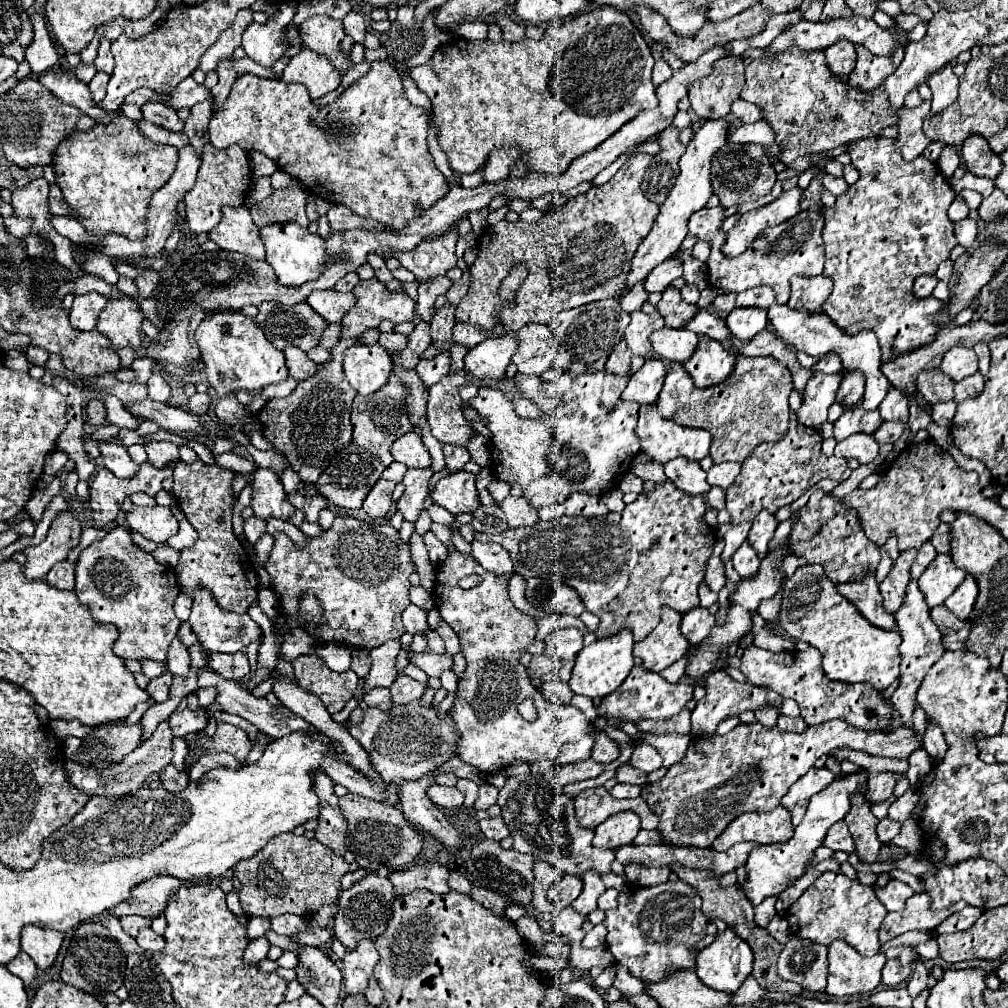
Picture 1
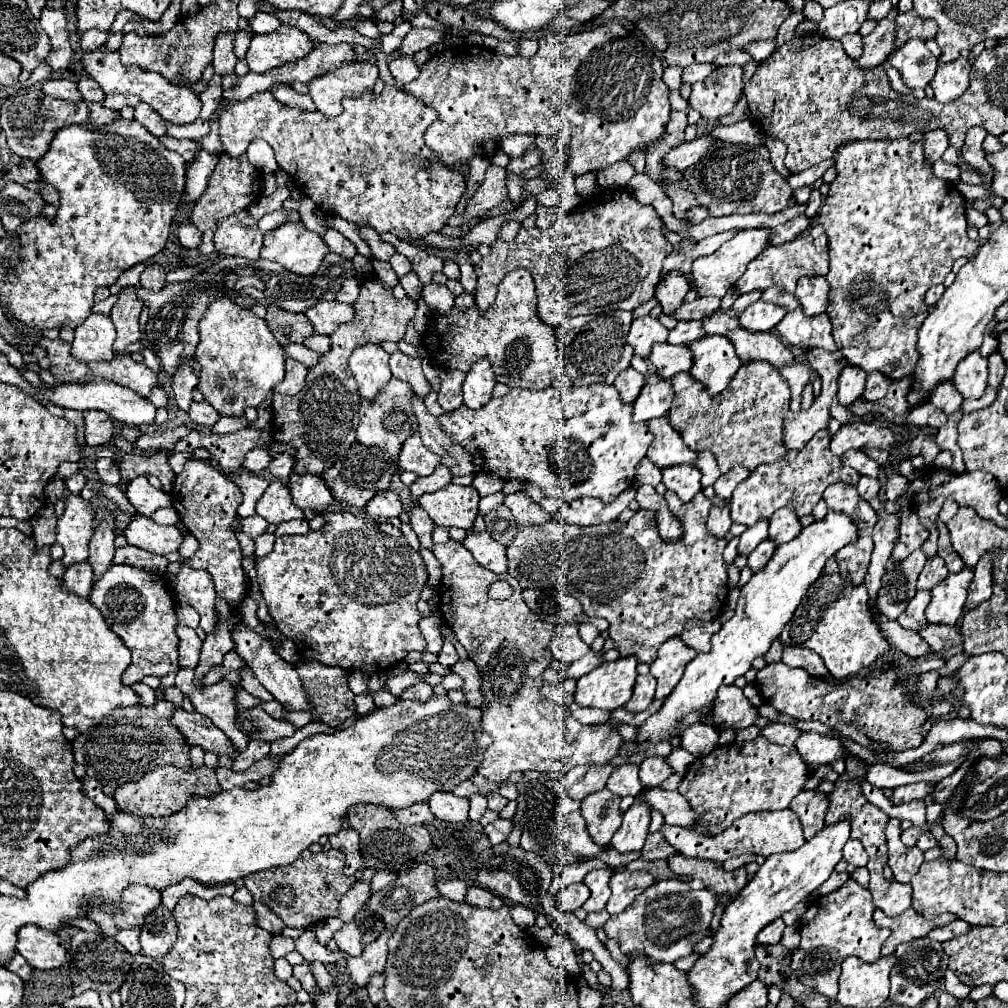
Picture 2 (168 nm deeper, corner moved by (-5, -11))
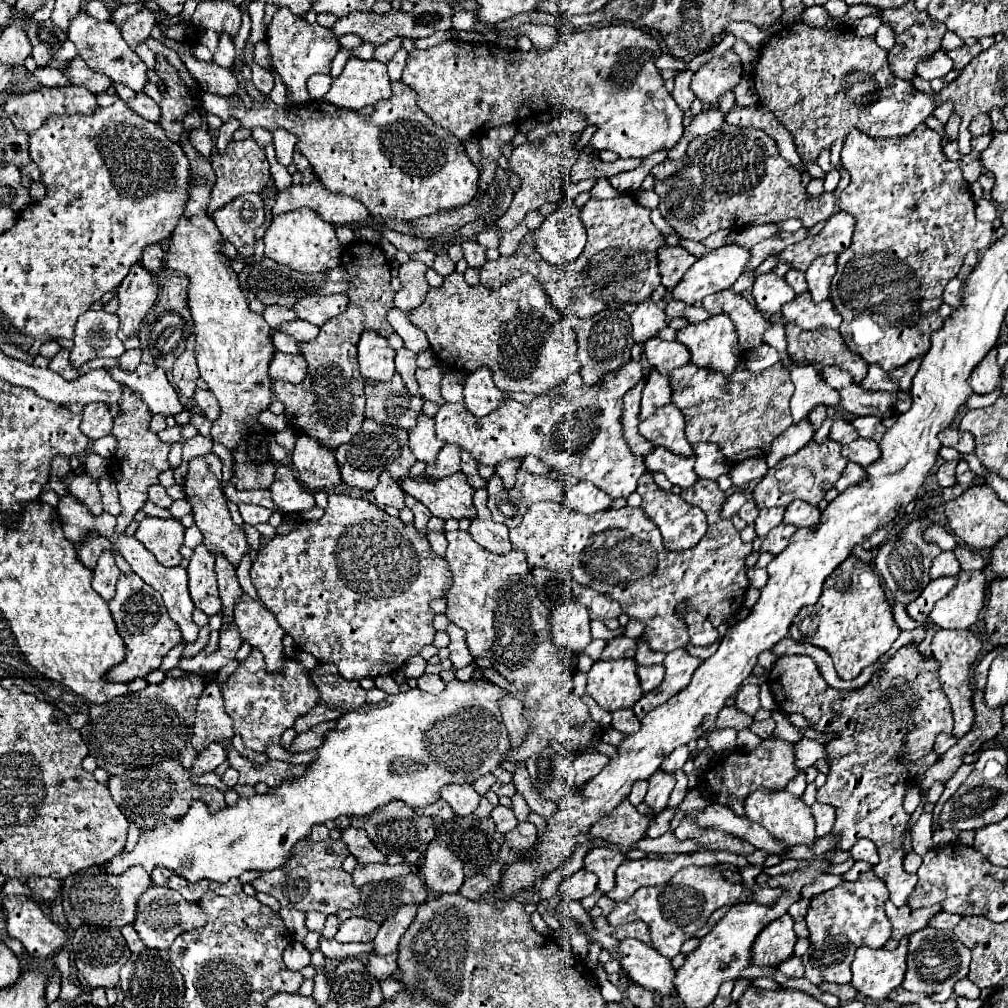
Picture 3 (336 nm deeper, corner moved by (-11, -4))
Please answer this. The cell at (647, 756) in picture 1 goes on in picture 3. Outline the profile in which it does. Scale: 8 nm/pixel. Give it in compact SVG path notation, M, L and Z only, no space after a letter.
M677 747L669 757L665 757L661 769L665 769L667 773L675 773L675 771L683 769L683 765L685 765L687 759L689 759L689 755L691 755L689 747Z

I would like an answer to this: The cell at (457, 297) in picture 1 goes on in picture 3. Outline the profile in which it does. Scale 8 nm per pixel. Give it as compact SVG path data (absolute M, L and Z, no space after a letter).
M467 239L461 243L465 259L469 263L469 267L483 267L483 263L487 261L485 257L485 247L481 247L475 239Z

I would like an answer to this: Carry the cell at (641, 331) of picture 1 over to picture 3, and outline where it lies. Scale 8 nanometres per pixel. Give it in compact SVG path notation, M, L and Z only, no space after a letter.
M651 299L639 303L629 317L633 323L633 339L637 343L645 343L649 337L655 337L657 331L667 325L663 309L659 309Z

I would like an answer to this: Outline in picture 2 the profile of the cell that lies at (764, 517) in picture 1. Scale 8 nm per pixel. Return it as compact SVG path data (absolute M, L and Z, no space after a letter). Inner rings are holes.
M789 508L777 510L777 512L771 516L769 526L771 526L771 528L769 528L769 538L775 540L775 538L773 538L773 532L775 532L775 536L777 536L779 542L787 542L787 540L791 540L793 536L797 536L797 534L801 532L799 518L797 518ZM793 522L795 522L795 526L793 526Z

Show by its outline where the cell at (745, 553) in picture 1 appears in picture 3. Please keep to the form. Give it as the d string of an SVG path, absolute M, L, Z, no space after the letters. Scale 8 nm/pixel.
M781 523L779 527L771 529L771 531L769 531L769 535L763 539L761 551L769 551L769 553L773 553L773 555L781 553L781 551L787 547L787 543L789 543L789 539L791 539L791 535L793 535L795 531L797 531L797 527L795 527L795 525Z

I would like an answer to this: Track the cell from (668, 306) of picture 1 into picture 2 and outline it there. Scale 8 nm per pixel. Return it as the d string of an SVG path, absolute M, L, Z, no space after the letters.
M671 272L657 284L655 298L663 306L663 314L675 318L675 308L683 304L683 298L687 292L689 292L689 282L683 278L683 274Z

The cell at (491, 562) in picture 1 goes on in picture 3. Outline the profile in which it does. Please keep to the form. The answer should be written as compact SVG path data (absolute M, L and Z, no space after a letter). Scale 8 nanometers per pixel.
M477 489L473 495L473 505L477 509L477 517L471 519L471 537L479 545L483 545L487 551L493 553L509 553L511 541L509 541L509 529L501 523L495 523L491 519L491 511L487 509L487 489Z

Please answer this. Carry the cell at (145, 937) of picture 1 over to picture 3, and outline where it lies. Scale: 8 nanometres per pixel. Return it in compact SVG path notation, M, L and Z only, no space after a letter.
M153 883L137 901L137 915L133 927L139 933L145 947L167 951L177 935L203 927L205 923L207 923L207 913L203 913L203 909L197 903L187 903L179 891Z

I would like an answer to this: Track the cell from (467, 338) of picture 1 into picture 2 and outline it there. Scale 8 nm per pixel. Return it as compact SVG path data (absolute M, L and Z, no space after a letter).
M517 268L499 284L497 298L483 316L477 312L477 306L469 308L467 312L457 312L453 308L445 316L435 316L435 320L431 316L423 334L423 344L435 364L443 368L469 372L479 358L489 358L497 382L509 384L511 388L543 390L563 368L559 366L555 334L537 318L535 304L537 296L533 276L525 268Z

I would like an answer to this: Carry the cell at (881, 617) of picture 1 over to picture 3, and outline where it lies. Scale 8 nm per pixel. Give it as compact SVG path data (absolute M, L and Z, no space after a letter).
M939 629L931 643L933 657L941 663L939 681L951 701L951 709L953 709L953 717L955 717L955 727L953 727L955 739L961 739L965 733L969 733L969 729L973 729L975 713L973 713L973 691L971 691L971 667L977 663L981 647L983 647L983 643L977 633L961 631L961 629L957 629L957 631Z

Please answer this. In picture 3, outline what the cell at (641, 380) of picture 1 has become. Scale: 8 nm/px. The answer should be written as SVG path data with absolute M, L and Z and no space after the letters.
M655 369L649 371L645 389L643 389L643 399L641 399L641 419L647 419L653 415L663 405L671 403L671 387L669 387L669 377L657 373Z

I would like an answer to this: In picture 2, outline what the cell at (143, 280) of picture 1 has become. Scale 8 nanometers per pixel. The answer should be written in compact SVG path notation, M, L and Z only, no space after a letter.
M149 264L141 274L141 286L149 292L159 292L165 288L165 270L159 264Z

